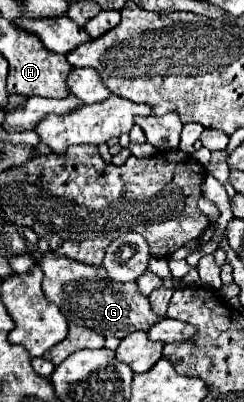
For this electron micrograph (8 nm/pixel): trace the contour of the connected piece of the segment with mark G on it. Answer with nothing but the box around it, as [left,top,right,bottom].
[39,250,161,338]

